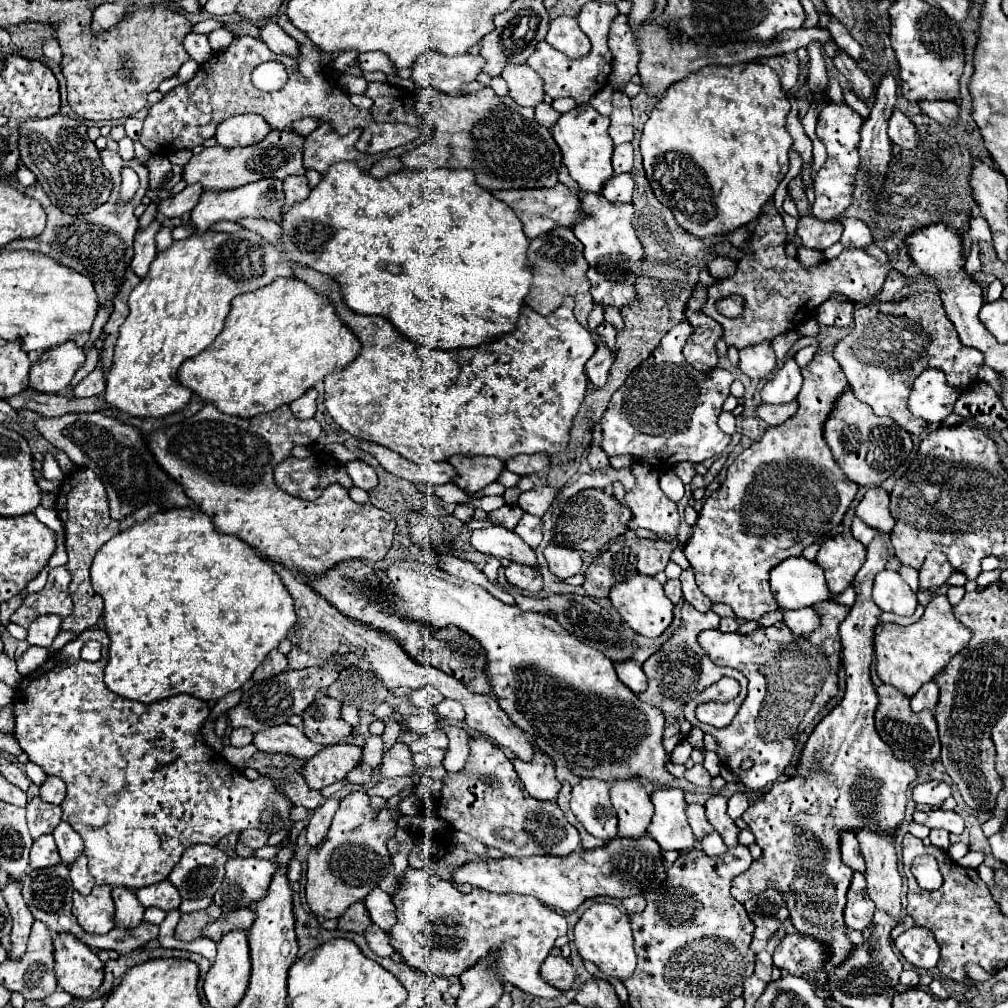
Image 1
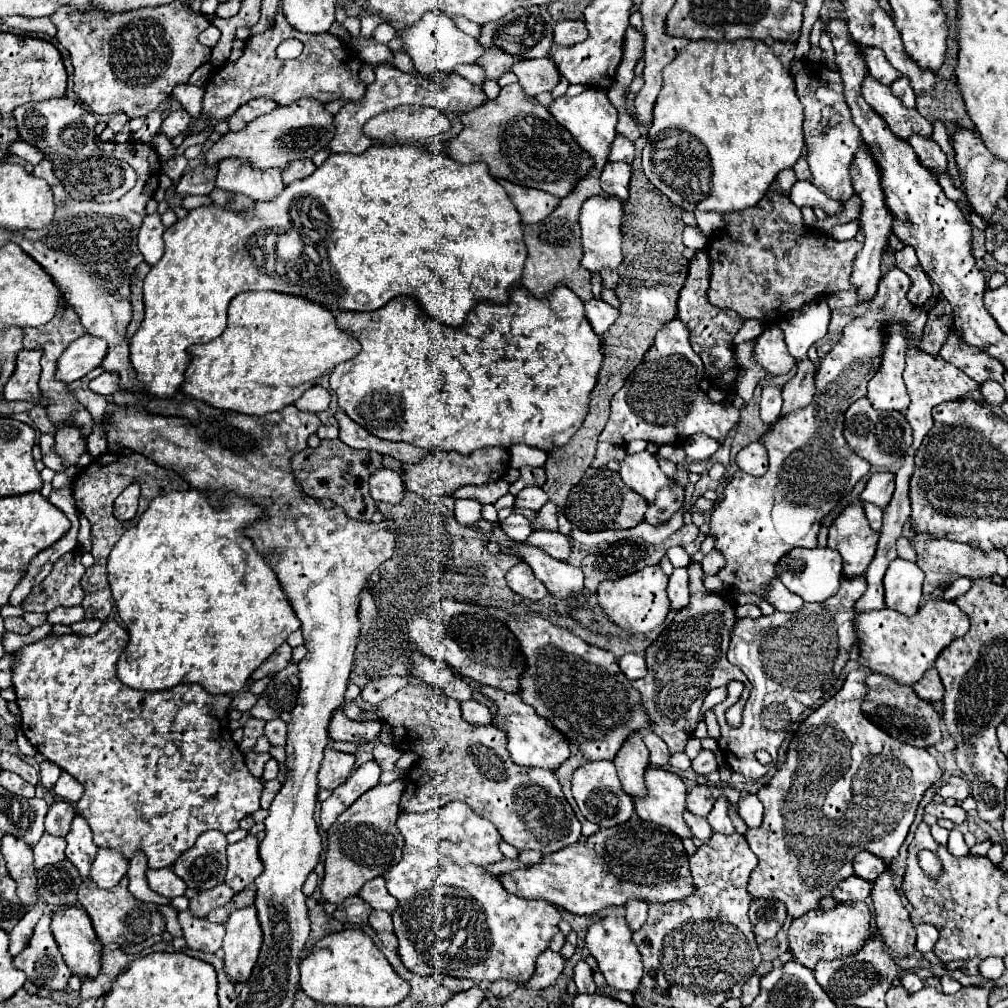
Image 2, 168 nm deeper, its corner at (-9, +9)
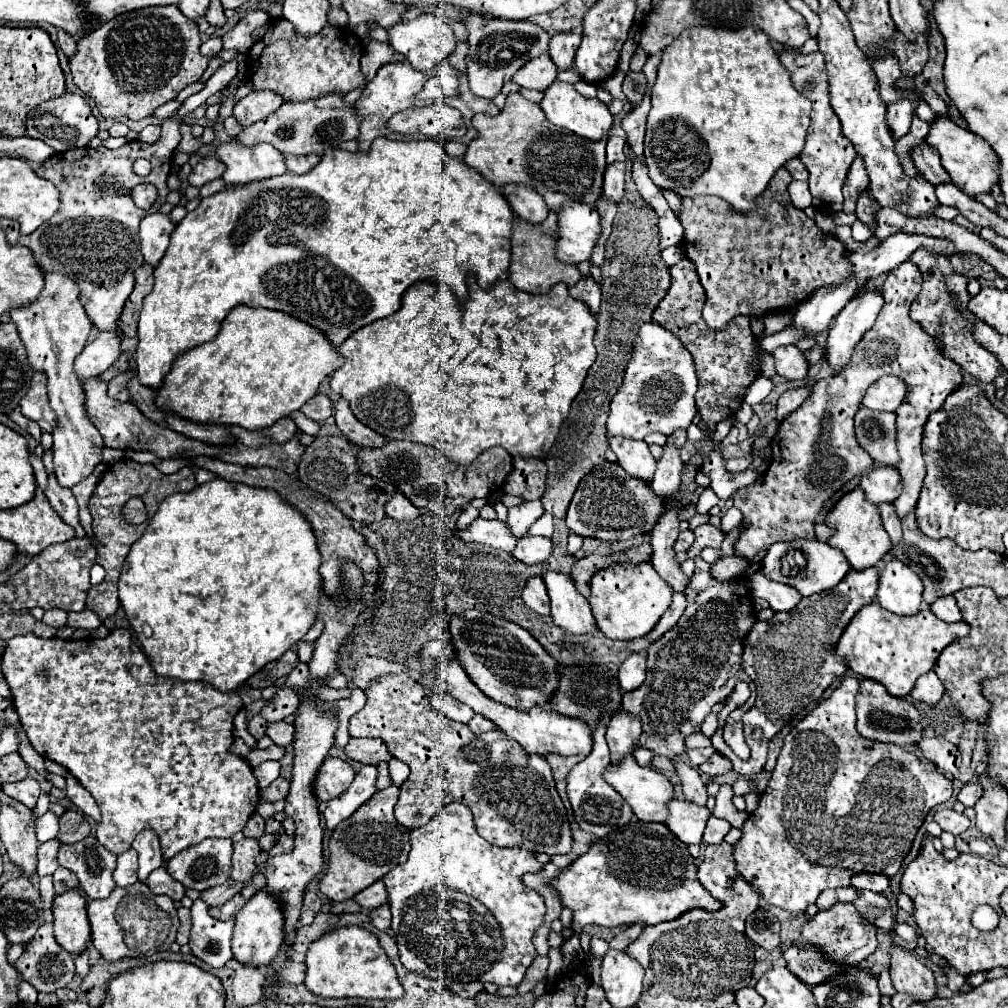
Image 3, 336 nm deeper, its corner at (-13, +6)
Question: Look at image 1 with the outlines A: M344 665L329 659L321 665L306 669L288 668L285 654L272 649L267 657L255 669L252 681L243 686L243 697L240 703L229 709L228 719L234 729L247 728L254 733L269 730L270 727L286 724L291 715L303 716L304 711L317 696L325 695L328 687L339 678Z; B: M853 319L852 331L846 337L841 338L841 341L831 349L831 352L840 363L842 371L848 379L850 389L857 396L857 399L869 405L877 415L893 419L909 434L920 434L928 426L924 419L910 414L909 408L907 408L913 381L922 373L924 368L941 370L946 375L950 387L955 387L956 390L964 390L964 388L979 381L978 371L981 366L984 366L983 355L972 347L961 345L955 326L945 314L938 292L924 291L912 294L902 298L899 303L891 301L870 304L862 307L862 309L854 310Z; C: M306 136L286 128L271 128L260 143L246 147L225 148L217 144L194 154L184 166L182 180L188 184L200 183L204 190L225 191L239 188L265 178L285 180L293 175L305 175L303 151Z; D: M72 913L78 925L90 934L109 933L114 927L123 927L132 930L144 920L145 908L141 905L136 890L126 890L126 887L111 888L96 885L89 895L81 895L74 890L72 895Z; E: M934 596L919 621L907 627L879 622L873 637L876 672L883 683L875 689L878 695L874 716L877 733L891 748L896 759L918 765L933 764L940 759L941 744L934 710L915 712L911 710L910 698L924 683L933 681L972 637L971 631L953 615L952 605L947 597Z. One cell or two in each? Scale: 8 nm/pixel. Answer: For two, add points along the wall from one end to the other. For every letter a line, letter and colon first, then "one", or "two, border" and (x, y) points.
A: two, border (287, 667), (285, 670), (266, 679), (252, 681)
B: one
C: one
D: two, border (112, 888), (111, 898), (116, 925)
E: two, border (883, 684), (891, 684), (909, 698)

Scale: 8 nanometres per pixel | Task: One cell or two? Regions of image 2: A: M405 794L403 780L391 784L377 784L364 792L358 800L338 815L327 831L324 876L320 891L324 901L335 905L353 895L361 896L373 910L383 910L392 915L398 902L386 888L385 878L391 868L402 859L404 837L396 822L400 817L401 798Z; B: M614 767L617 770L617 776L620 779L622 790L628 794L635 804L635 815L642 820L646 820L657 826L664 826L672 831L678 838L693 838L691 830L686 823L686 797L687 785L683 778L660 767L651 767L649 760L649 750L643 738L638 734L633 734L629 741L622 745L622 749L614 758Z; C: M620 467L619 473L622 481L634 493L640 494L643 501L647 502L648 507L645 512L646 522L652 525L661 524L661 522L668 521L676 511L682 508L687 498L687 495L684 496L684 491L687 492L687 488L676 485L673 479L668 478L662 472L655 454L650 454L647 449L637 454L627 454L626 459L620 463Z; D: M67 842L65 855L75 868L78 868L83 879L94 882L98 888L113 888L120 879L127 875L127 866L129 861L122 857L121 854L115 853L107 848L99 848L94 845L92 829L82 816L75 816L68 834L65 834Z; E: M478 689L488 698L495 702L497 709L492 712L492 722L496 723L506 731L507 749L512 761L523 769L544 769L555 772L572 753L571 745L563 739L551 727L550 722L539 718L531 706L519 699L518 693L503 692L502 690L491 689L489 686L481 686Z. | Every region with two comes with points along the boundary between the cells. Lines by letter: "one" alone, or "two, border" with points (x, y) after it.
A: two, border (384, 879), (380, 875), (373, 877), (357, 892), (358, 894)
B: two, border (650, 767), (644, 774), (647, 794), (634, 801)
C: two, border (676, 485), (674, 488), (664, 488), (656, 496), (653, 503), (648, 506)
D: two, border (99, 848), (89, 865), (86, 874), (87, 878)
E: one

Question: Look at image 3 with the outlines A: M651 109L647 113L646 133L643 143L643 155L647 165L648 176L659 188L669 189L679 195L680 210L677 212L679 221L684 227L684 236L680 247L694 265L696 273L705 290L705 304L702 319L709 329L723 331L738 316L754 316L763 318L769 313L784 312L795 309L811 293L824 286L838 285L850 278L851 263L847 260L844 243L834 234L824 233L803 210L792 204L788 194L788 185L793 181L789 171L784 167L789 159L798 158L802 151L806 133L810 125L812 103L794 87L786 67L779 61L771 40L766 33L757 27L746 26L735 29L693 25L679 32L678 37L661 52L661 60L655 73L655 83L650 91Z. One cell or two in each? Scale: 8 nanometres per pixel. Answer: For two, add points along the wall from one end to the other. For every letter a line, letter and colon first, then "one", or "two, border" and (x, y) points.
A: two, border (783, 166), (769, 179), (747, 211), (736, 210), (712, 194), (680, 197)

